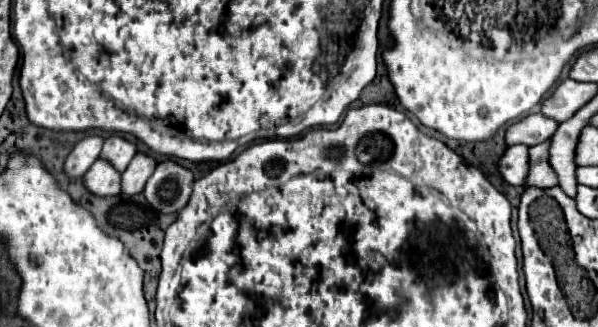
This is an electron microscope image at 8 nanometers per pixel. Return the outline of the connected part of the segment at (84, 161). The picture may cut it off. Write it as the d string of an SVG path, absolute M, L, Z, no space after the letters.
M85 136L83 140L79 140L71 150L71 154L67 156L63 164L63 172L69 178L81 178L89 170L89 166L99 158L101 146L103 146L103 138L99 136Z

